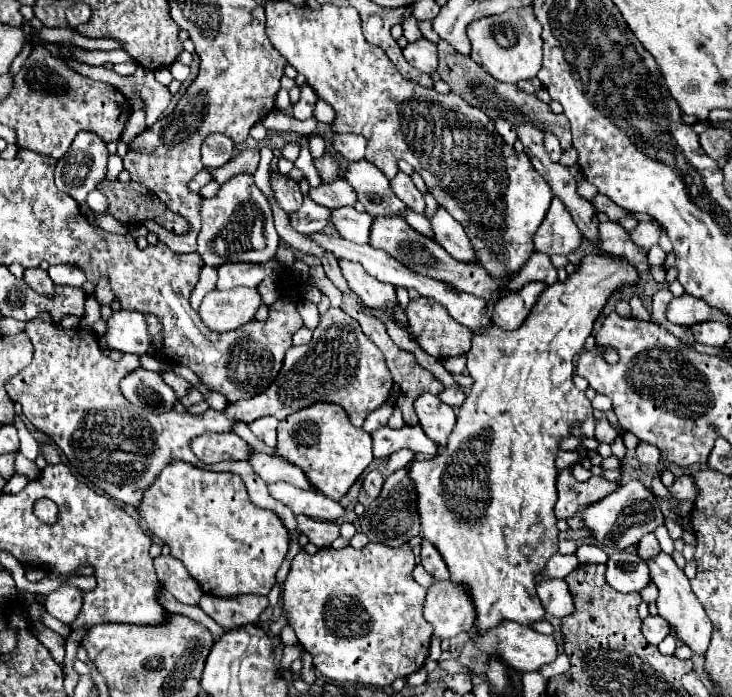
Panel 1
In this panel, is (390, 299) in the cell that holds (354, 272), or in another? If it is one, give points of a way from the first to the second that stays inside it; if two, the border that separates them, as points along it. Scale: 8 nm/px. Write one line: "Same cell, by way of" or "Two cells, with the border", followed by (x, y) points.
Same cell, by way of (372, 288)

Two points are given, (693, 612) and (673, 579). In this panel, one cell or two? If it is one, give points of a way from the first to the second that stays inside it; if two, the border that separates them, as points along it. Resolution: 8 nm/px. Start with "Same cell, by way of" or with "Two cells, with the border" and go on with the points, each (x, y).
Same cell, by way of (685, 599)

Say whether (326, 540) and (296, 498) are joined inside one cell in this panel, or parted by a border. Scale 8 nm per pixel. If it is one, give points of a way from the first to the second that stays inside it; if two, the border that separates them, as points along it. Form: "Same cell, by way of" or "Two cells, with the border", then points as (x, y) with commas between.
Two cells, with the border (295, 515), (305, 515), (306, 517), (311, 517), (312, 519), (337, 522)

